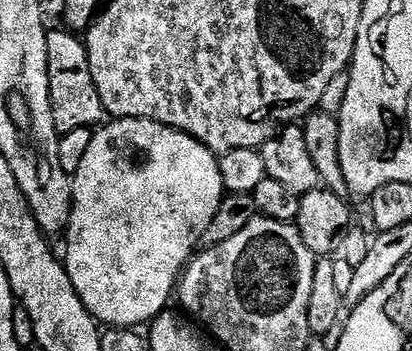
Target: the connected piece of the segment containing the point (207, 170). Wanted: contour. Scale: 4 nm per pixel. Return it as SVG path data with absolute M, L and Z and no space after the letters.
M115 118L110 122L104 123L92 135L89 142L89 150L85 150L85 158L81 162L81 166L73 174L71 217L67 223L65 233L65 239L67 239L65 267L69 278L73 282L73 290L77 290L81 302L91 311L91 315L95 317L100 325L135 330L154 320L160 312L170 305L167 303L173 300L173 293L176 291L182 277L183 269L187 267L189 261L196 255L205 230L209 230L209 222L213 222L213 218L219 213L219 207L224 195L225 189L221 170L219 169L219 156L210 152L205 145L194 140L189 134L178 132L175 128L158 124L152 120Z

